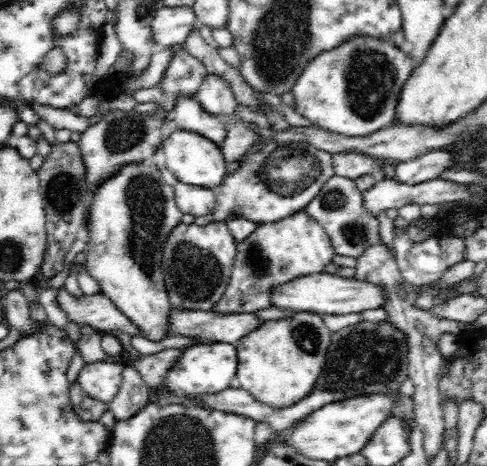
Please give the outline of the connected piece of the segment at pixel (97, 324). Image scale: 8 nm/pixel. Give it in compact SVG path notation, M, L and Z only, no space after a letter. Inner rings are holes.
M59 288L55 295L55 306L67 316L67 323L91 326L94 330L110 332L120 330L131 336L139 336L137 328L125 318L121 311L103 292L75 297L65 288Z

